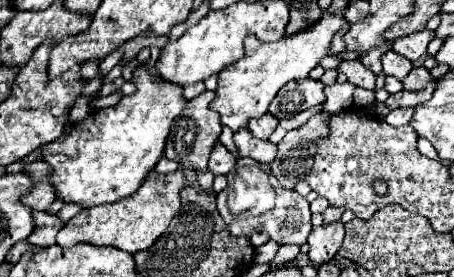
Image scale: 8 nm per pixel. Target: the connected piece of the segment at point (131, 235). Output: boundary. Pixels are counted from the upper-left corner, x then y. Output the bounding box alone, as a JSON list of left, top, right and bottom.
[57,170,185,254]

